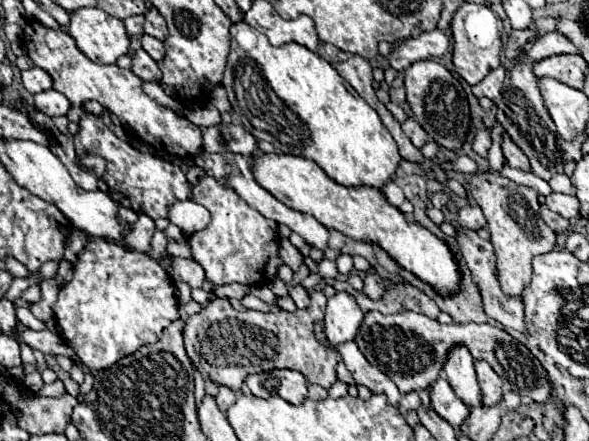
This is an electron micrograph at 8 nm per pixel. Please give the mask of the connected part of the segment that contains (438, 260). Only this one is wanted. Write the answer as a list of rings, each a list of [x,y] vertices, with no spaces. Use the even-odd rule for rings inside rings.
[[[277,153],[255,157],[253,175],[263,189],[267,189],[287,207],[313,215],[327,229],[341,231],[355,241],[379,245],[399,267],[431,285],[441,297],[451,297],[459,291],[461,269],[449,245],[433,235],[427,227],[409,223],[405,215],[397,207],[393,207],[379,189],[345,189],[343,185],[337,185],[315,161]]]

